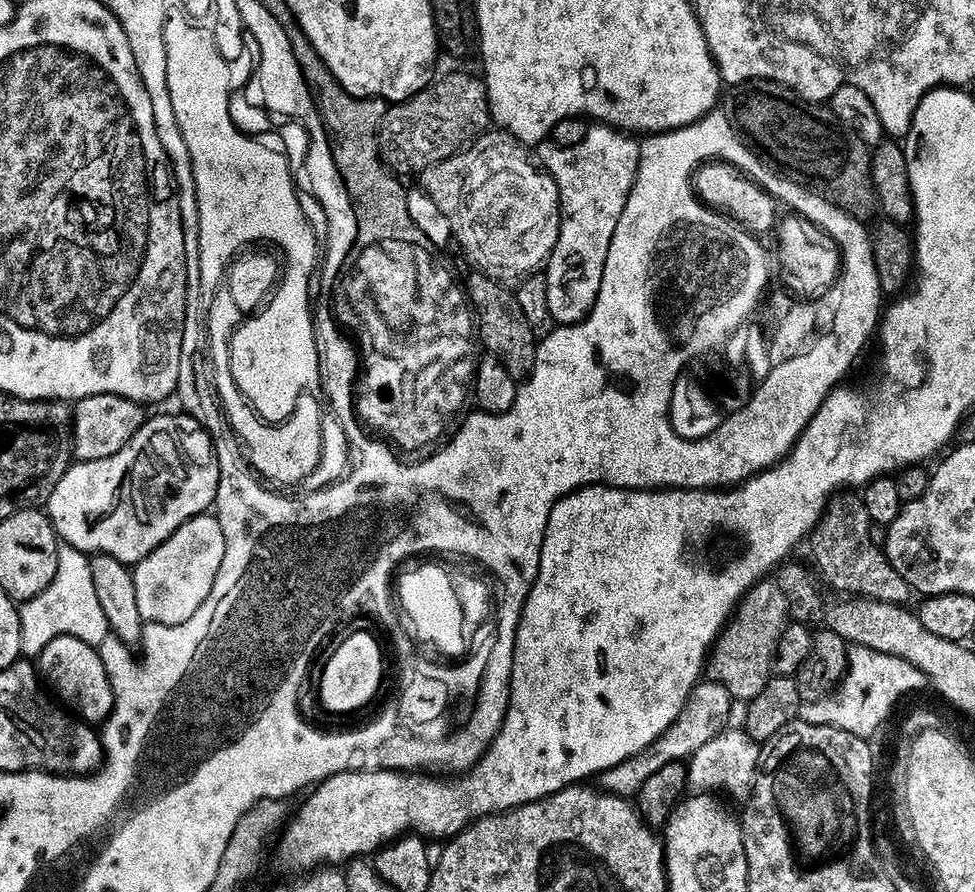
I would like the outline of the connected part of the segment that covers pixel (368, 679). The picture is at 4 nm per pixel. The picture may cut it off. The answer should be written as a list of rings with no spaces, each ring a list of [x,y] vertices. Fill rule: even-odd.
[[[349,631],[348,636],[338,643],[338,651],[330,658],[330,666],[319,677],[318,700],[332,712],[343,708],[364,710],[369,707],[372,696],[380,692],[384,684],[384,652],[380,649],[382,640],[372,632]],[[377,636],[377,637],[376,637]],[[368,704],[368,705],[367,705]]]

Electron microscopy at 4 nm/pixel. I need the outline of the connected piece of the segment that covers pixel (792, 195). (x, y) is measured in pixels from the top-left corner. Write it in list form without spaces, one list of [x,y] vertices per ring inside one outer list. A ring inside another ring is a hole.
[[[714,111],[707,119],[700,120],[699,123],[692,124],[689,128],[649,135],[645,139],[648,141],[643,141],[640,150],[640,165],[636,180],[690,180],[690,173],[697,155],[705,152],[718,152],[723,164],[734,166],[736,171],[744,175],[747,180],[754,182],[754,186],[758,186],[758,191],[764,192],[772,199],[776,209],[784,211],[785,208],[785,213],[788,214],[807,213],[808,203],[810,203],[808,192],[798,190],[798,186],[770,174],[770,170],[753,154],[751,148],[740,137],[735,123],[729,117],[727,120],[722,112]]]

